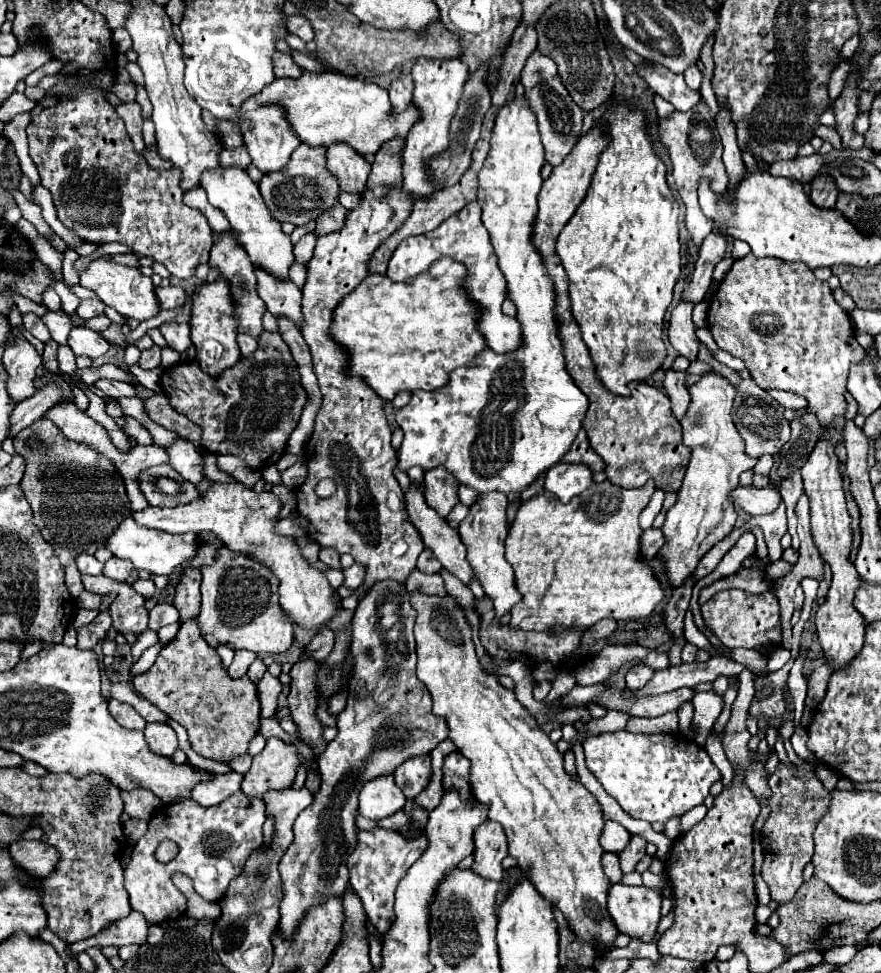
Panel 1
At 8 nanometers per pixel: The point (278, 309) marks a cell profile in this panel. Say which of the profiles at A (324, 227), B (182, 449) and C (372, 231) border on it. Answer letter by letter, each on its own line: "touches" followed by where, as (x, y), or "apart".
A: apart
B: apart
C: touches (301, 307)

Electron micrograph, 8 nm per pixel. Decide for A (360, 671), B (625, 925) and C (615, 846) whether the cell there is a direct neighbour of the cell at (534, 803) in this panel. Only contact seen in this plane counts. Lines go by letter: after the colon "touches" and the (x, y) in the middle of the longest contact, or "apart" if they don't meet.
A: touches (416, 669)
B: touches (608, 912)
C: touches (600, 837)

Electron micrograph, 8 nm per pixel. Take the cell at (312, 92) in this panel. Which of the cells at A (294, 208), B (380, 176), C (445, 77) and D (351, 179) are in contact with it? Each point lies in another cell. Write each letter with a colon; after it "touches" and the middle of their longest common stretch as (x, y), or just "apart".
A: touches (311, 145)
B: touches (388, 142)
C: touches (418, 118)
D: touches (346, 145)

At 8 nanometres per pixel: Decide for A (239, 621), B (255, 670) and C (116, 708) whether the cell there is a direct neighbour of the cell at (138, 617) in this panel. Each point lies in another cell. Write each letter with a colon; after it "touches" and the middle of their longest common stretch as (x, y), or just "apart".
A: apart
B: apart
C: apart

